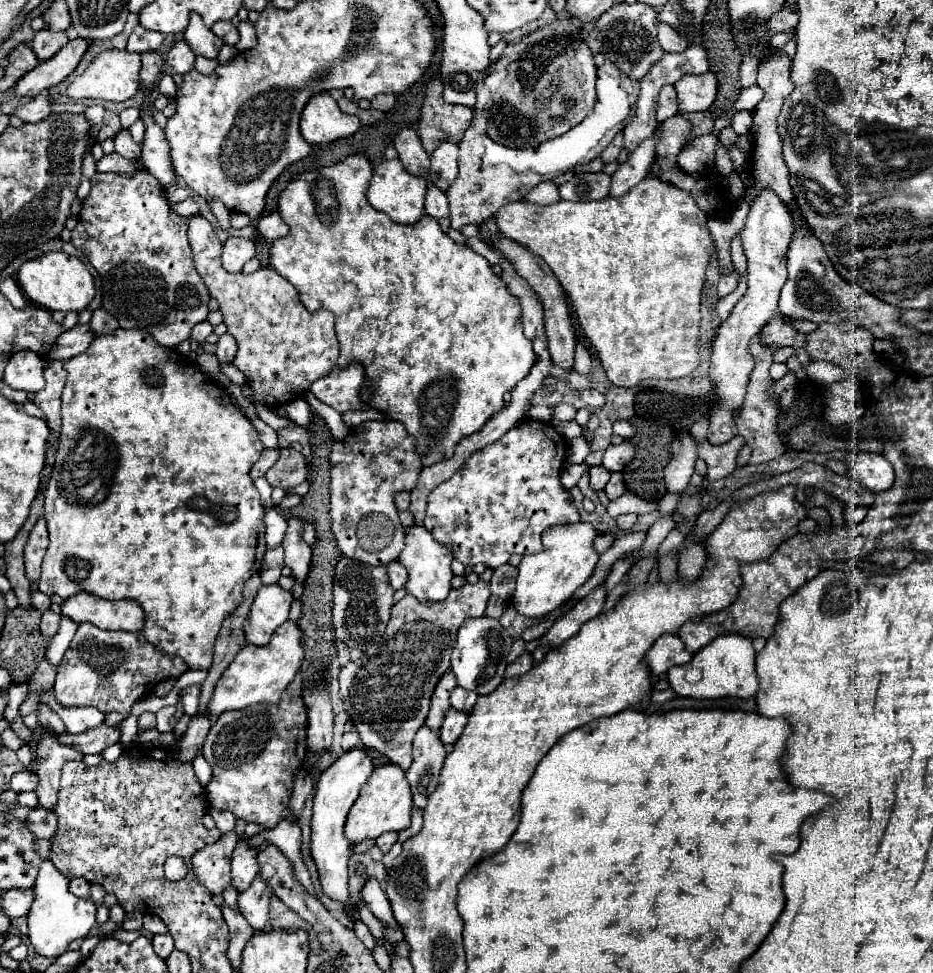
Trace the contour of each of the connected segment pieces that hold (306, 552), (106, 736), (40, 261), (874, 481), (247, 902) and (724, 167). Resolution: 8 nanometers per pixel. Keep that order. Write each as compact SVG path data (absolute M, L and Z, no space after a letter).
M297 517L287 519L289 527L283 539L283 547L285 547L285 565L291 567L293 571L293 579L305 583L307 573L311 569L311 557L313 557L313 549L301 539L301 527L303 521Z
M99 725L95 729L89 729L81 735L75 735L73 747L81 753L101 753L109 745L115 745L119 741L119 729L109 725Z
M49 251L43 253L31 261L25 261L17 271L17 281L23 289L23 293L37 305L45 309L55 311L77 311L81 313L93 299L95 287L93 287L93 275L83 265L81 259L67 255L63 251Z
M851 453L847 457L849 473L869 491L885 491L893 485L893 467L879 453Z
M257 875L247 891L239 893L239 909L243 917L251 923L253 929L263 929L267 923L269 913L269 899L273 895L273 889L269 883Z
M721 143L717 145L717 155L715 155L715 165L717 165L717 169L719 169L719 173L721 175L731 175L733 171L735 171L735 167L733 167L733 161L731 161L731 157L727 155L727 151L721 147Z

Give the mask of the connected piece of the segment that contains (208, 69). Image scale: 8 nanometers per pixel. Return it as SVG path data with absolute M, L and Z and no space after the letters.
M197 57L197 61L195 61L195 69L197 69L199 73L205 73L205 75L213 73L217 65L219 65L219 61L217 61L217 59L205 59L205 57Z

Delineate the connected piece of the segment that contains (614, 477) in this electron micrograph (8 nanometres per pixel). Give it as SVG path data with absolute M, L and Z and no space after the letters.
M619 471L611 473L611 479L609 479L609 483L605 485L605 493L607 493L607 497L609 497L609 499L617 499L617 497L621 497L621 495L625 493L623 477L621 477L621 473L619 473Z

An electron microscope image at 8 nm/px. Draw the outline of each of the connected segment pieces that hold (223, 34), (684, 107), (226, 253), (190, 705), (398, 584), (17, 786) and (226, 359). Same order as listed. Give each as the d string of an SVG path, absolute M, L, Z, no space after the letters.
M217 21L211 29L213 29L213 33L215 33L217 37L221 37L227 45L235 45L235 43L239 41L239 31L237 31L237 27L235 27L231 21Z
M713 73L705 75L689 75L681 77L675 85L679 113L693 113L693 111L707 111L715 101L717 93L717 79Z
M229 237L223 245L223 267L229 273L237 273L243 269L245 261L249 261L255 255L255 243L251 239L243 237Z
M191 685L187 689L183 689L183 711L193 717L197 713L199 707L199 685Z
M391 561L391 563L387 565L387 575L389 575L389 583L391 583L393 589L401 589L401 587L405 587L407 573L405 573L405 569L401 567L399 561Z
M19 771L11 777L9 781L9 789L21 793L21 791L33 791L37 787L37 775L29 773L29 771Z
M229 333L221 335L217 341L217 351L215 351L217 359L221 363L231 363L235 357L235 351L237 351L237 341L233 339L233 335L229 335Z

